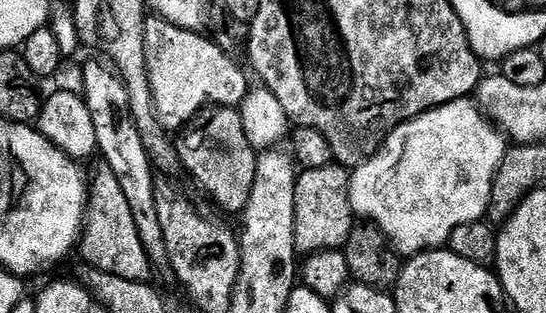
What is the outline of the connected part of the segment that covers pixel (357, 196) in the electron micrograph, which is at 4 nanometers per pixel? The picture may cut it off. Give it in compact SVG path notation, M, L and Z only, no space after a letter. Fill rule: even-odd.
M458 98L456 102L438 106L424 114L418 114L408 122L401 122L383 140L379 151L372 158L365 159L356 170L350 171L347 191L352 215L376 226L400 256L414 256L424 254L426 250L446 247L453 228L457 228L457 224L470 222L473 218L470 208L459 206L455 199L459 194L458 174L463 162L470 158L475 162L483 162L483 186L489 188L509 149L508 139L499 127L492 124L478 105L467 98Z

